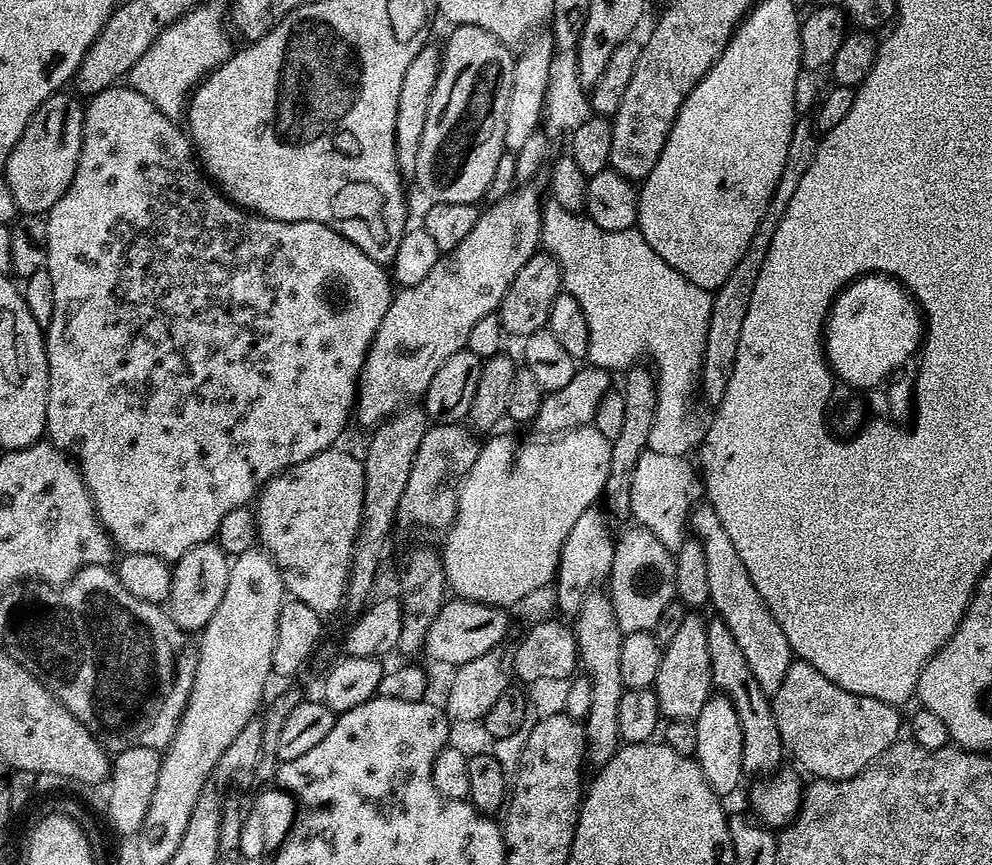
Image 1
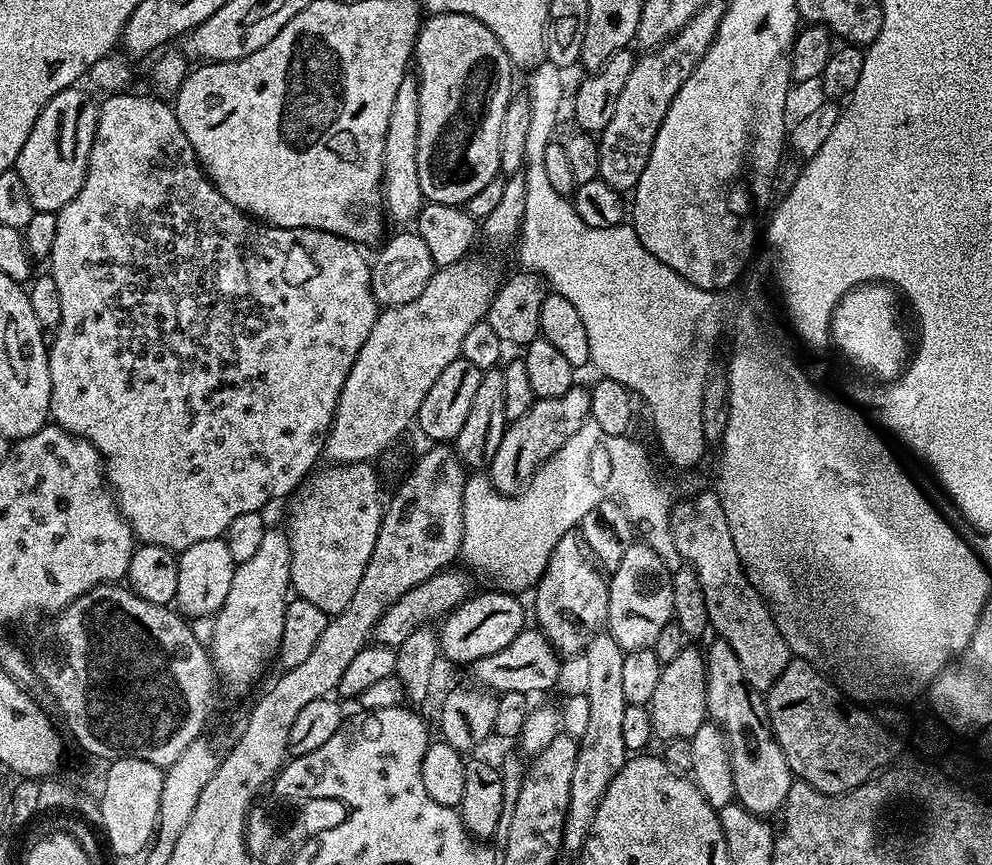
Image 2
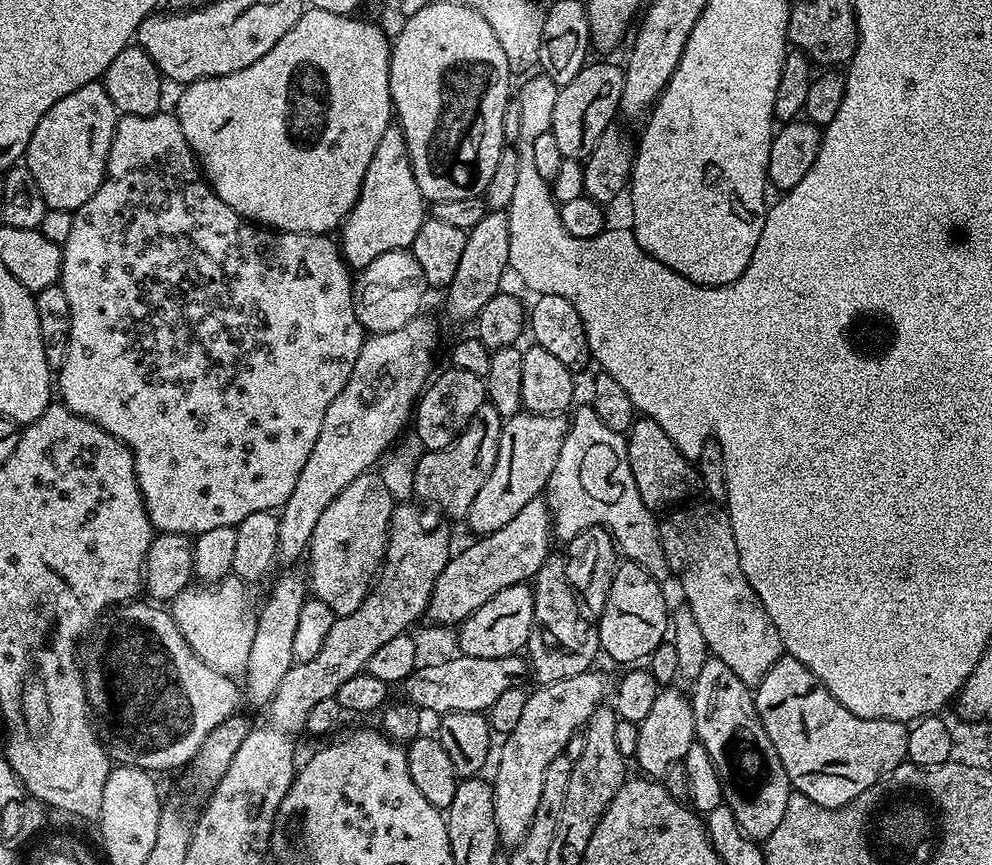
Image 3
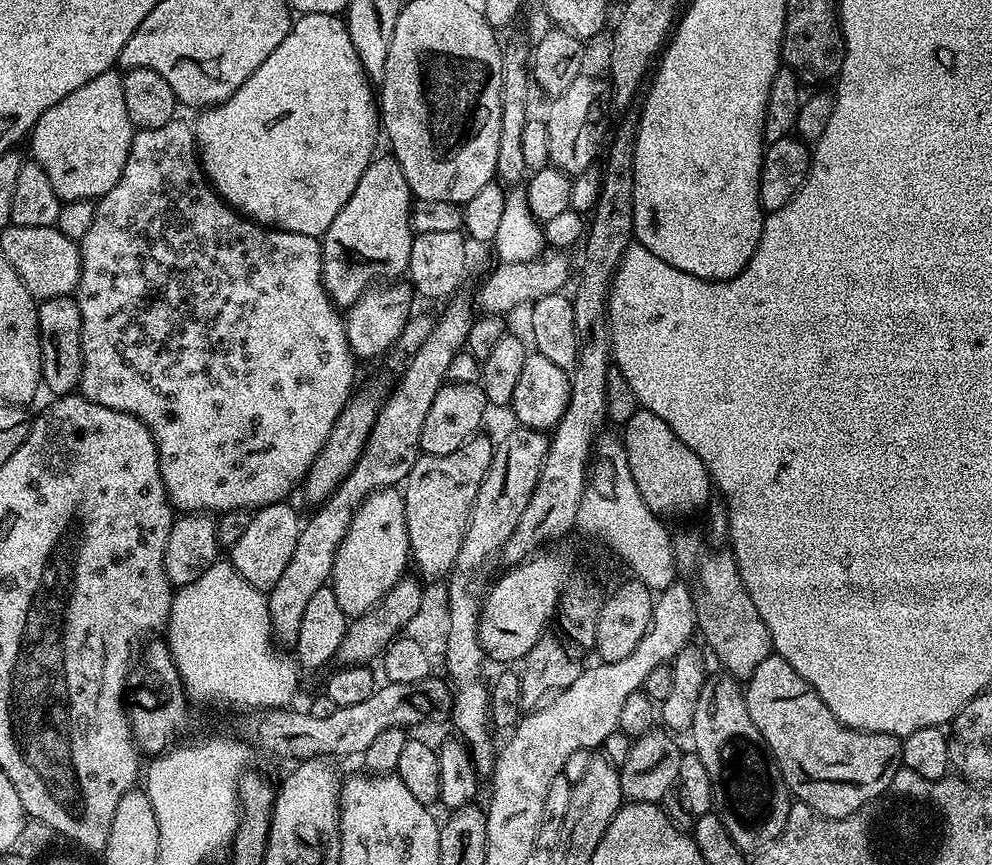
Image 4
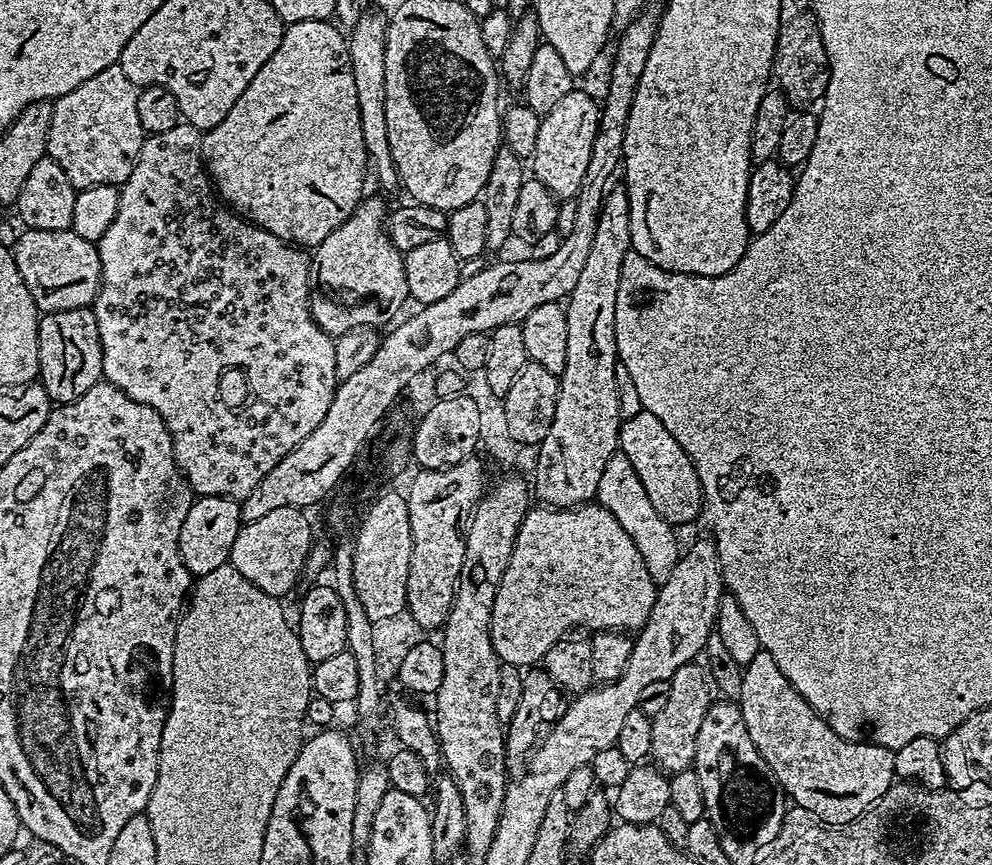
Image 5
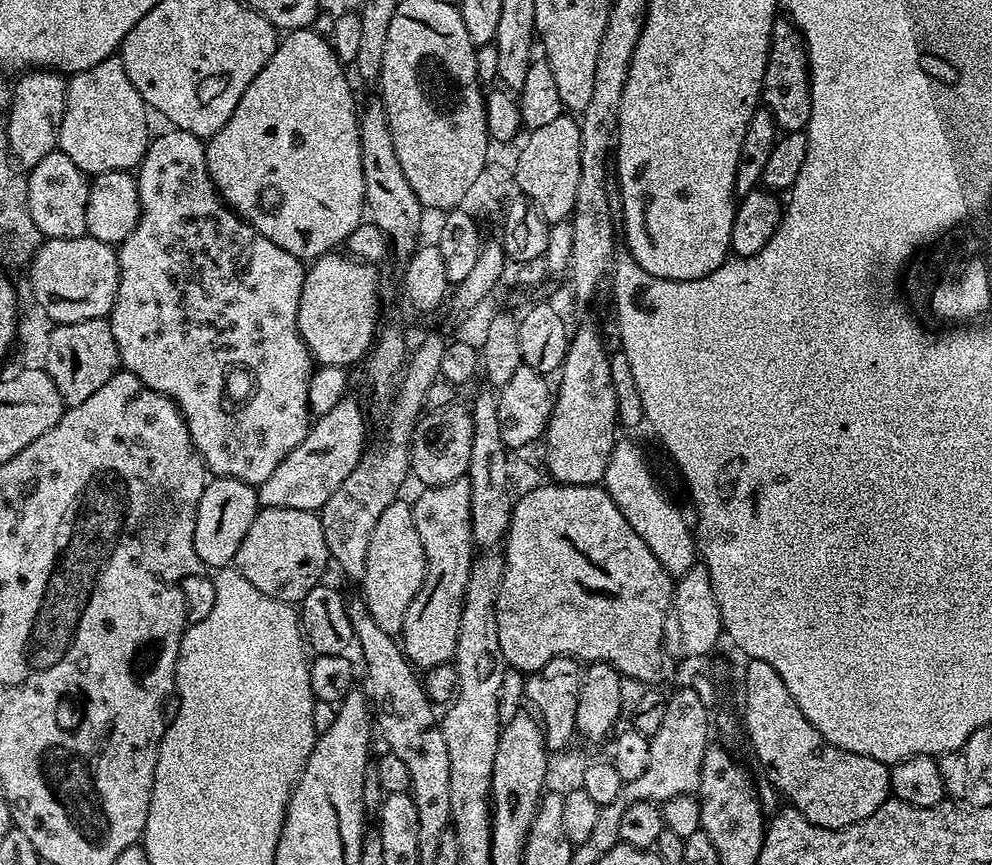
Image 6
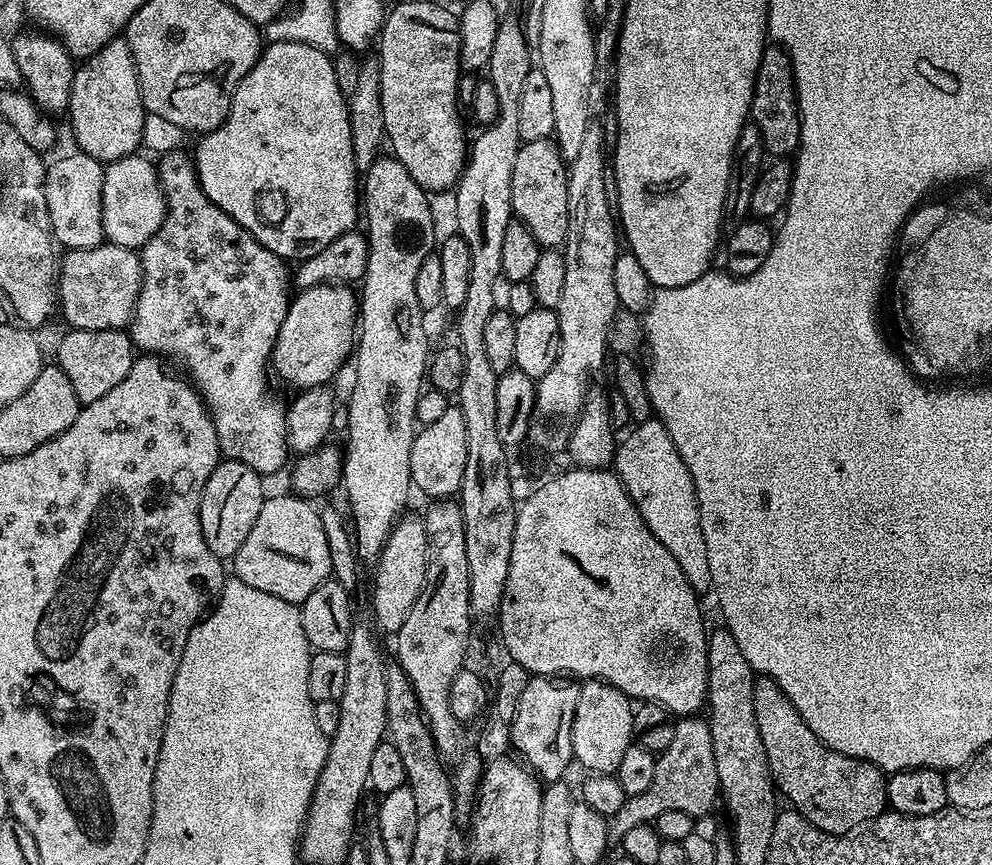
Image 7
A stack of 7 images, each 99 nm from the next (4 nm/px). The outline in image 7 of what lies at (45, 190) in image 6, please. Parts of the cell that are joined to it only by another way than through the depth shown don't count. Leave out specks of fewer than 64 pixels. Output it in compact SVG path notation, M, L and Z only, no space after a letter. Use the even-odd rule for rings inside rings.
M72 150L69 156L60 156L47 165L44 174L46 190L46 210L50 214L52 237L57 245L64 250L90 250L94 246L105 243L102 230L102 182L104 181L105 165L93 156L79 150Z

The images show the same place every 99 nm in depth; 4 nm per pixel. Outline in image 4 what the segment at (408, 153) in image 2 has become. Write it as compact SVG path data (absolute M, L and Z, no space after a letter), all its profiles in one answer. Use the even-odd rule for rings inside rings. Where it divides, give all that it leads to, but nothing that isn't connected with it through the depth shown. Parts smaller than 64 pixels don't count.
M380 154L369 162L358 186L354 186L354 194L350 194L350 202L338 210L338 218L325 230L320 246L324 288L337 308L347 310L377 282L407 273L414 235L413 199L395 156Z

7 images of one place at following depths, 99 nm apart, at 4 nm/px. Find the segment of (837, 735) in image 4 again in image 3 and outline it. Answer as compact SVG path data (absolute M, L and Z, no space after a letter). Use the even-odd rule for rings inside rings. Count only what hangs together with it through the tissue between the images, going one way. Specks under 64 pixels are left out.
M780 656L766 670L766 678L754 695L758 718L774 742L778 758L782 758L793 789L818 806L841 808L851 804L908 760L909 725L905 721L862 718L846 710L798 658Z

